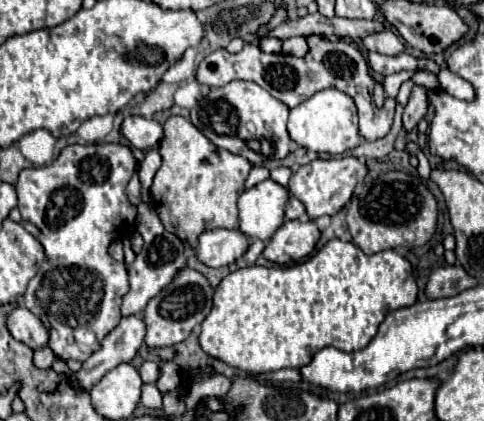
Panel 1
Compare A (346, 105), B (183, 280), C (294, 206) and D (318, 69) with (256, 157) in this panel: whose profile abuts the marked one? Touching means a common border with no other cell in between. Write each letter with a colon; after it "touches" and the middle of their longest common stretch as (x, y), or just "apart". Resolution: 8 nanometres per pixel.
A: touches (287, 127)
B: apart
C: apart
D: touches (259, 86)

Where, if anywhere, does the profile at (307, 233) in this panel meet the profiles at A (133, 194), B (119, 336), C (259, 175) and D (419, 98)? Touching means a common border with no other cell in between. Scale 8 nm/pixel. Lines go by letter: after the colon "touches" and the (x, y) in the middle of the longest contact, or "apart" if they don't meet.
A: apart
B: apart
C: apart
D: apart

